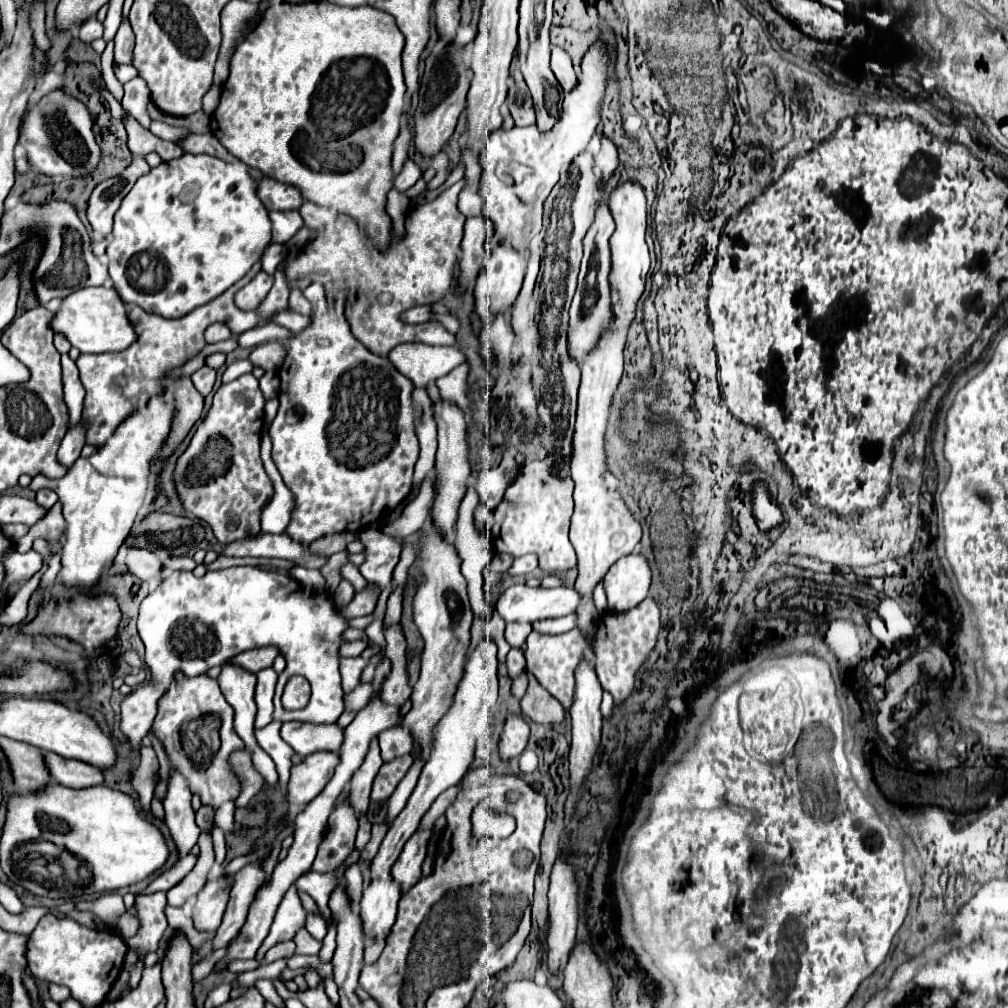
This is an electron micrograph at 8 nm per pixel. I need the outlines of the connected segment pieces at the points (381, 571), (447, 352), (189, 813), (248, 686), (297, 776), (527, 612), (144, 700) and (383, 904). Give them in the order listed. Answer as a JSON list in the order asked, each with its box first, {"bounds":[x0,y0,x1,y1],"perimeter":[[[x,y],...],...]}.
[{"bounds":[359,528,401,588],"perimeter":[[[377,528],[361,532],[359,540],[365,546],[365,562],[359,566],[359,572],[367,582],[375,582],[385,588],[399,562],[401,544]]]},{"bounds":[389,344,465,388],"perimeter":[[[399,344],[391,350],[389,360],[407,376],[417,388],[447,376],[453,368],[465,362],[465,354],[457,346],[427,346],[427,344]]]},{"bounds":[163,770,201,856],"perimeter":[[[171,770],[167,782],[167,794],[163,798],[165,822],[171,830],[173,842],[177,844],[181,856],[185,856],[195,844],[201,830],[195,824],[195,810],[191,806],[191,790],[185,776],[179,770]]]},{"bounds":[219,664,259,752],"perimeter":[[[223,664],[223,670],[219,674],[219,686],[225,696],[225,700],[233,706],[235,710],[235,732],[239,738],[245,742],[245,748],[251,752],[259,744],[255,740],[255,674],[239,668],[239,666],[227,666]]]},{"bounds":[287,752,339,804],"perimeter":[[[315,752],[303,758],[299,766],[291,768],[287,800],[293,804],[311,802],[333,778],[337,764],[339,764],[337,752]]]},{"bounds":[497,584,583,622],"perimeter":[[[515,584],[497,600],[497,612],[505,622],[535,622],[541,618],[559,618],[571,614],[583,596],[575,588],[529,588]]]},{"bounds":[121,682,159,742],"perimeter":[[[145,682],[141,688],[135,688],[121,704],[121,730],[129,742],[141,742],[147,736],[153,718],[157,714],[159,690],[151,682]]]},{"bounds":[361,874,403,940],"perimeter":[[[391,874],[373,880],[369,888],[363,890],[361,918],[367,940],[375,936],[387,938],[395,922],[395,910],[401,894],[403,894],[401,884]]]}]

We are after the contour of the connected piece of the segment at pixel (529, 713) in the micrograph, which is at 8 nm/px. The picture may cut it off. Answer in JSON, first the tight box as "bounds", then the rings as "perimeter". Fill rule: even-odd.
{"bounds":[521,676,565,724],"perimeter":[[[529,676],[527,694],[521,700],[521,712],[525,718],[537,724],[563,724],[565,722],[565,708],[547,690],[543,690],[533,676]]]}

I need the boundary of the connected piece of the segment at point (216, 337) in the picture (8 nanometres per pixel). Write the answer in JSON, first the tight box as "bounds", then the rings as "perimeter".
{"bounds":[205,324,231,344],"perimeter":[[[211,324],[205,330],[205,342],[207,344],[215,344],[215,342],[221,342],[227,338],[231,338],[231,330],[225,324]]]}

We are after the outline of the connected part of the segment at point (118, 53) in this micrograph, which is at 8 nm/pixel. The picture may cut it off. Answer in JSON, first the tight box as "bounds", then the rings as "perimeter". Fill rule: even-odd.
{"bounds":[115,22,135,64],"perimeter":[[[121,22],[121,28],[115,34],[115,62],[117,64],[131,64],[135,48],[135,38],[131,32],[129,22]]]}

